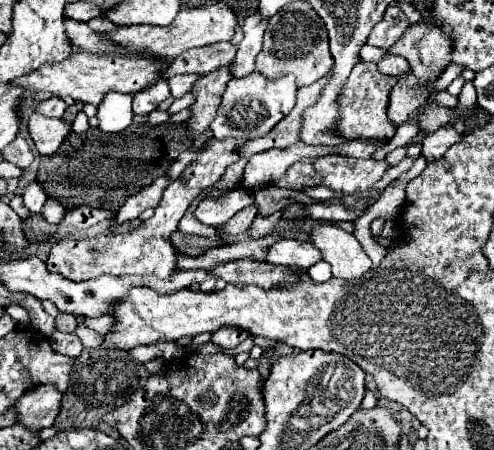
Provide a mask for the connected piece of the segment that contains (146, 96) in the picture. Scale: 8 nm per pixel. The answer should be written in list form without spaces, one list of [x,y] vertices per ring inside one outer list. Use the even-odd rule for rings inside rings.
[[[159,80],[151,88],[133,94],[133,114],[139,114],[139,116],[151,114],[167,96],[169,96],[167,80]]]

